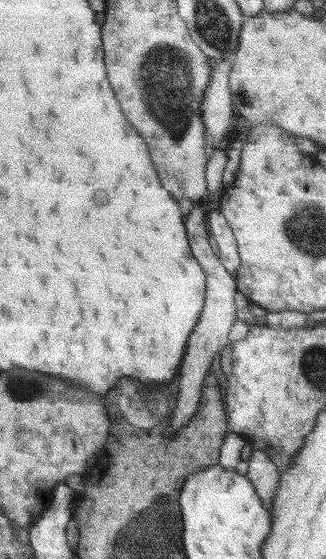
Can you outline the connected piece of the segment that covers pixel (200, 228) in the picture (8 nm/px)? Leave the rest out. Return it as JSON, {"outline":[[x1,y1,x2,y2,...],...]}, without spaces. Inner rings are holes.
{"outline":[[194,206,186,220,187,235,190,236,191,250,195,259,207,274,206,308,203,309,203,316,199,317,199,325,190,337,190,344,187,345,186,356,183,357,182,372,180,378,179,406,175,410,175,418,171,420,171,426,166,429,167,438,175,437,179,429,183,429,199,412,199,405,203,400,203,388,206,388,207,377,210,376,213,356,231,343,229,334,234,328,235,320,239,318,239,284,236,276,231,276,229,271,217,258,217,254,211,248,209,240,209,228,207,228,208,215,203,206]]}

